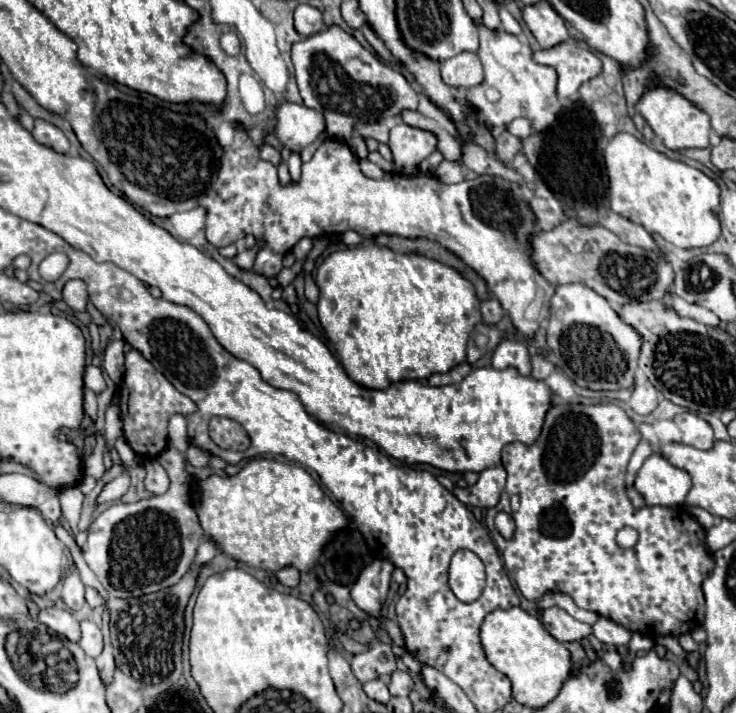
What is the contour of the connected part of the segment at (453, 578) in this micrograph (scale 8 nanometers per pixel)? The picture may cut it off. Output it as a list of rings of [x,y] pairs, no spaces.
[[[467,549],[456,551],[450,561],[448,585],[464,603],[478,599],[486,586],[485,567],[479,557]]]

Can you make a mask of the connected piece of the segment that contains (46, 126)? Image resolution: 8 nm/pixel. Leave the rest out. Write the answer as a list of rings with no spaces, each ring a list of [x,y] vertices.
[[[36,119],[32,135],[34,135],[34,139],[38,143],[50,145],[54,151],[68,153],[68,139],[66,139],[66,135],[56,125],[52,125],[52,123],[48,123],[44,119]]]

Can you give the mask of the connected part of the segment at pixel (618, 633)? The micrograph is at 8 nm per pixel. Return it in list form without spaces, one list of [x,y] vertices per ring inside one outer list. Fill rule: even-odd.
[[[598,617],[598,621],[592,625],[596,639],[600,639],[606,647],[618,647],[618,645],[626,645],[632,637],[632,631],[628,631],[626,627],[618,625],[612,619],[606,617]]]

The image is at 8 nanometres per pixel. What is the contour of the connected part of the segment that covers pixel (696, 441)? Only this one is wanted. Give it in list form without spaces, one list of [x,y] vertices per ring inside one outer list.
[[[684,411],[674,417],[674,423],[682,431],[682,443],[692,445],[696,449],[708,449],[714,443],[714,431],[710,423],[706,423],[702,417],[698,417],[692,411]]]

